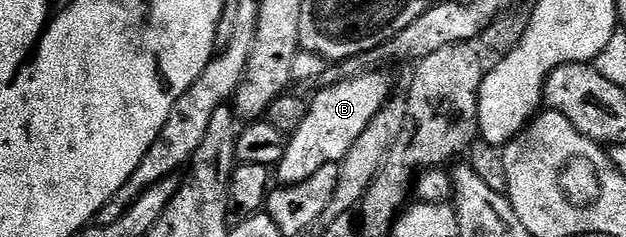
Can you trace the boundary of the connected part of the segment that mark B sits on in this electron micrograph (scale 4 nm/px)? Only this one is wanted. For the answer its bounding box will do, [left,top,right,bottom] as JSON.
[275,71,391,185]

